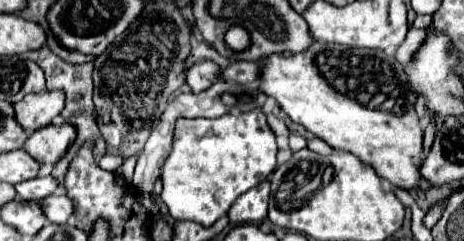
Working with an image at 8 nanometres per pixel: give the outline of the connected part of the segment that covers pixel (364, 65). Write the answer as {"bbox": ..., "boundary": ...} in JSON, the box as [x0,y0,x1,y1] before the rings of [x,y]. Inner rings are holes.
{"bbox":[259,40,423,190],"boundary":[[[315,40],[313,46],[305,52],[299,52],[299,54],[271,54],[267,58],[263,58],[263,72],[261,72],[261,84],[259,84],[259,90],[265,92],[267,96],[273,96],[281,110],[297,124],[303,124],[311,134],[315,134],[317,138],[325,140],[331,148],[337,148],[337,150],[345,150],[345,152],[351,152],[355,156],[359,156],[363,162],[369,162],[375,172],[383,178],[383,180],[389,180],[395,188],[403,188],[403,190],[417,190],[419,184],[423,182],[421,178],[421,160],[423,160],[423,128],[419,126],[419,116],[417,116],[417,110],[415,110],[415,104],[417,104],[417,94],[415,90],[409,86],[409,76],[405,74],[405,68],[401,66],[401,62],[395,58],[395,54],[387,54],[385,50],[361,50],[361,48],[349,48],[349,46],[341,46],[341,44],[327,44],[327,42],[321,42],[321,40]]]}

